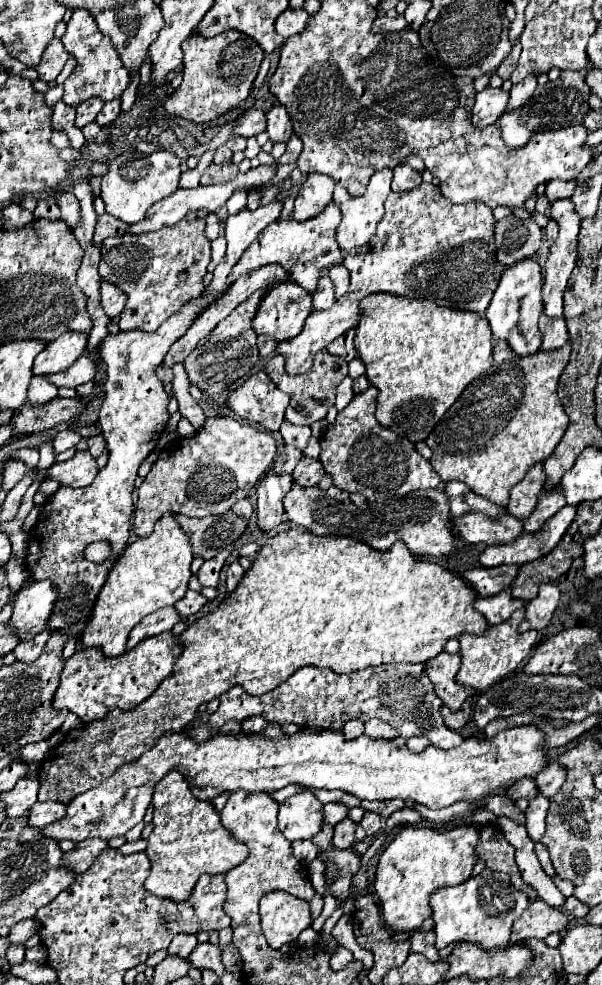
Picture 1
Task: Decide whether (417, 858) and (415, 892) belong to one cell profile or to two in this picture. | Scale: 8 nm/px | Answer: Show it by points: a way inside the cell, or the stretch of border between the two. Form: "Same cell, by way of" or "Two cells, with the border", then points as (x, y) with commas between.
Same cell, by way of (425, 878)

